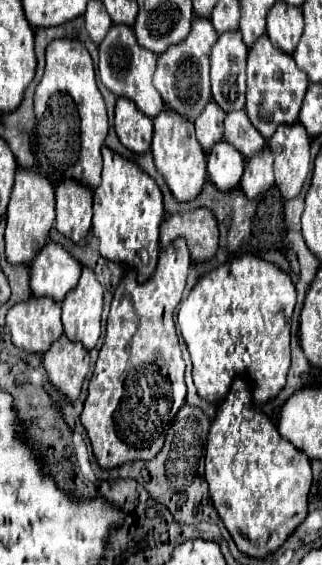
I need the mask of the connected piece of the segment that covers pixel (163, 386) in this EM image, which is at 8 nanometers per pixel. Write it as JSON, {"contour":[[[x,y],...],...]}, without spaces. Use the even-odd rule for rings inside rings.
{"contour":[[[177,238],[169,248],[161,250],[157,268],[149,280],[137,282],[135,270],[127,270],[115,290],[107,318],[105,342],[99,350],[95,370],[89,380],[85,408],[81,412],[81,424],[87,430],[95,460],[101,468],[115,468],[135,460],[151,460],[161,450],[177,410],[185,404],[185,362],[179,350],[173,312],[181,302],[189,266],[191,254],[187,242],[183,238]]]}

